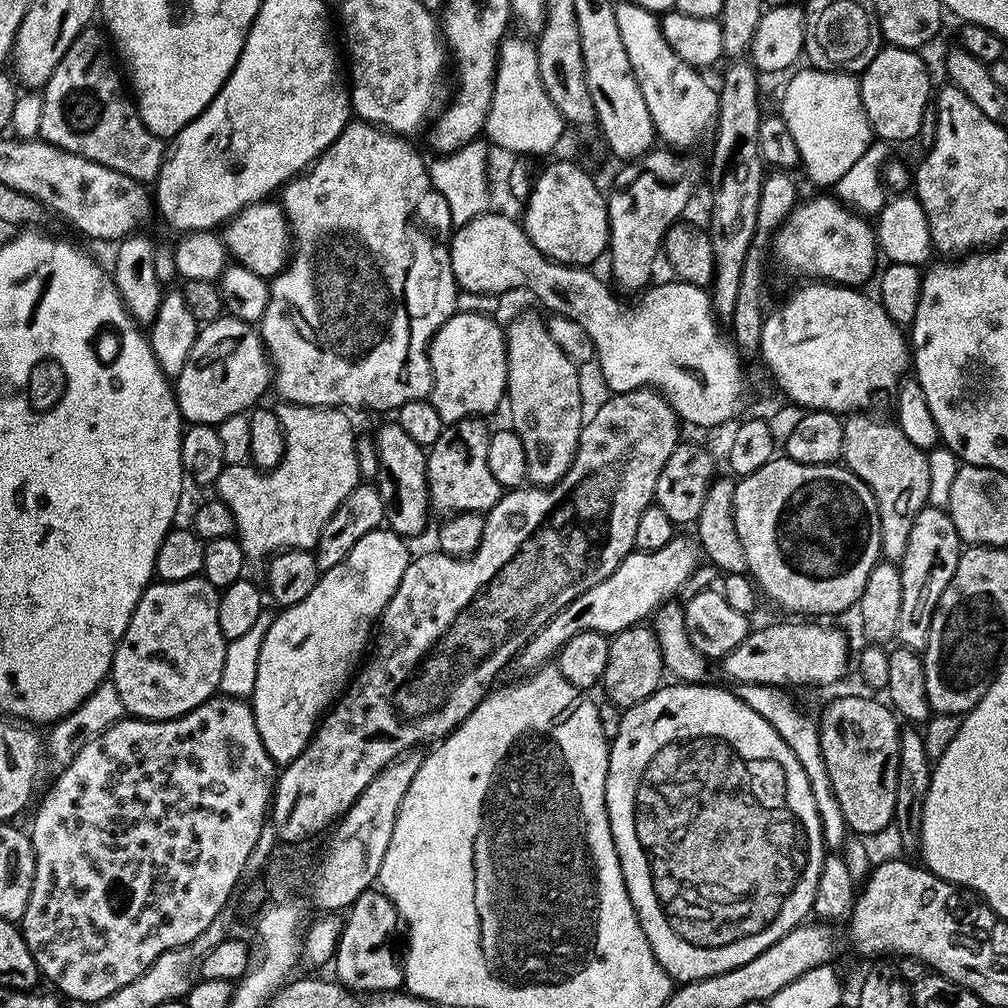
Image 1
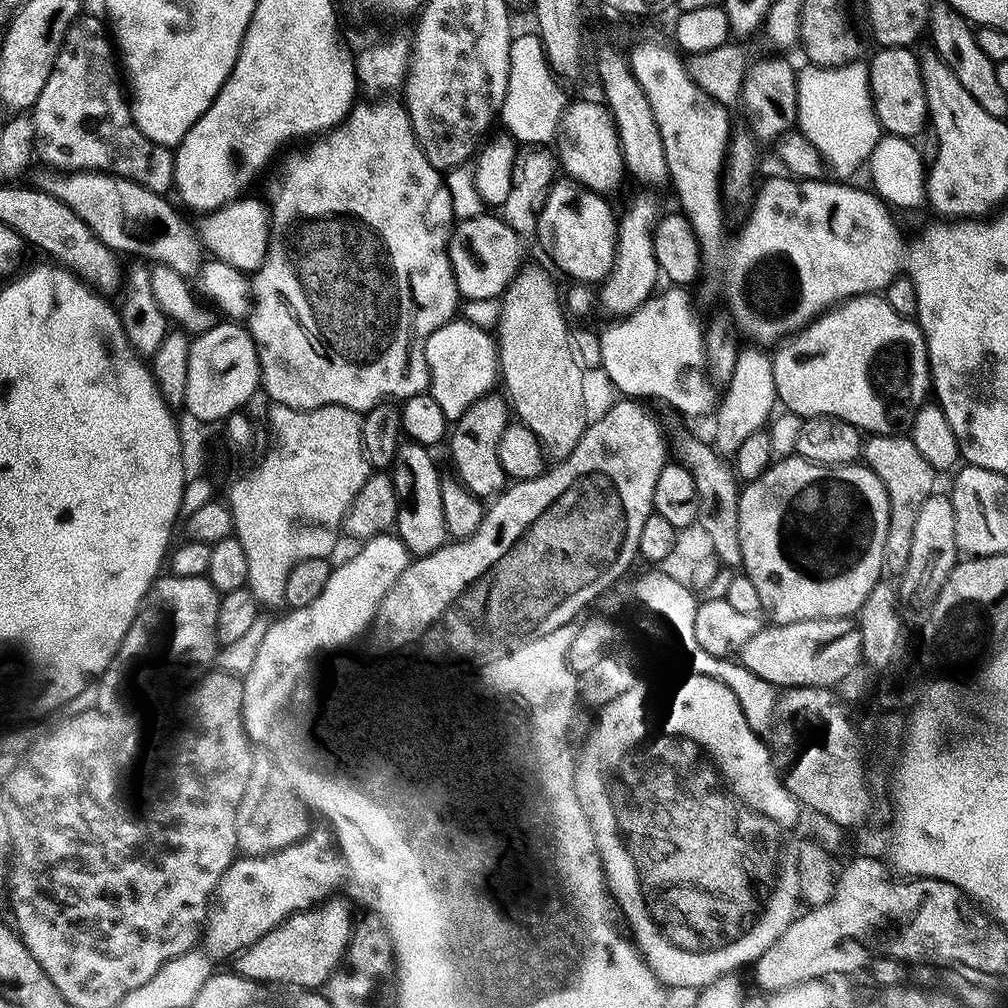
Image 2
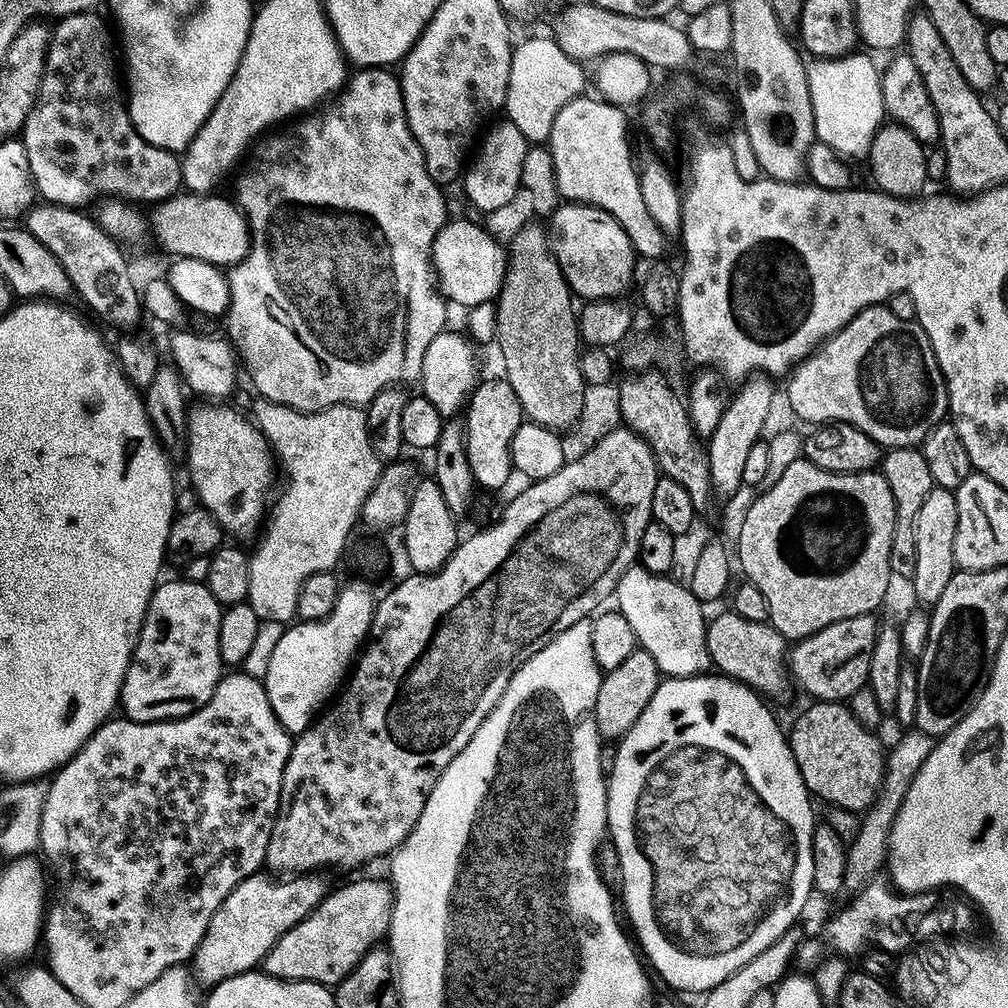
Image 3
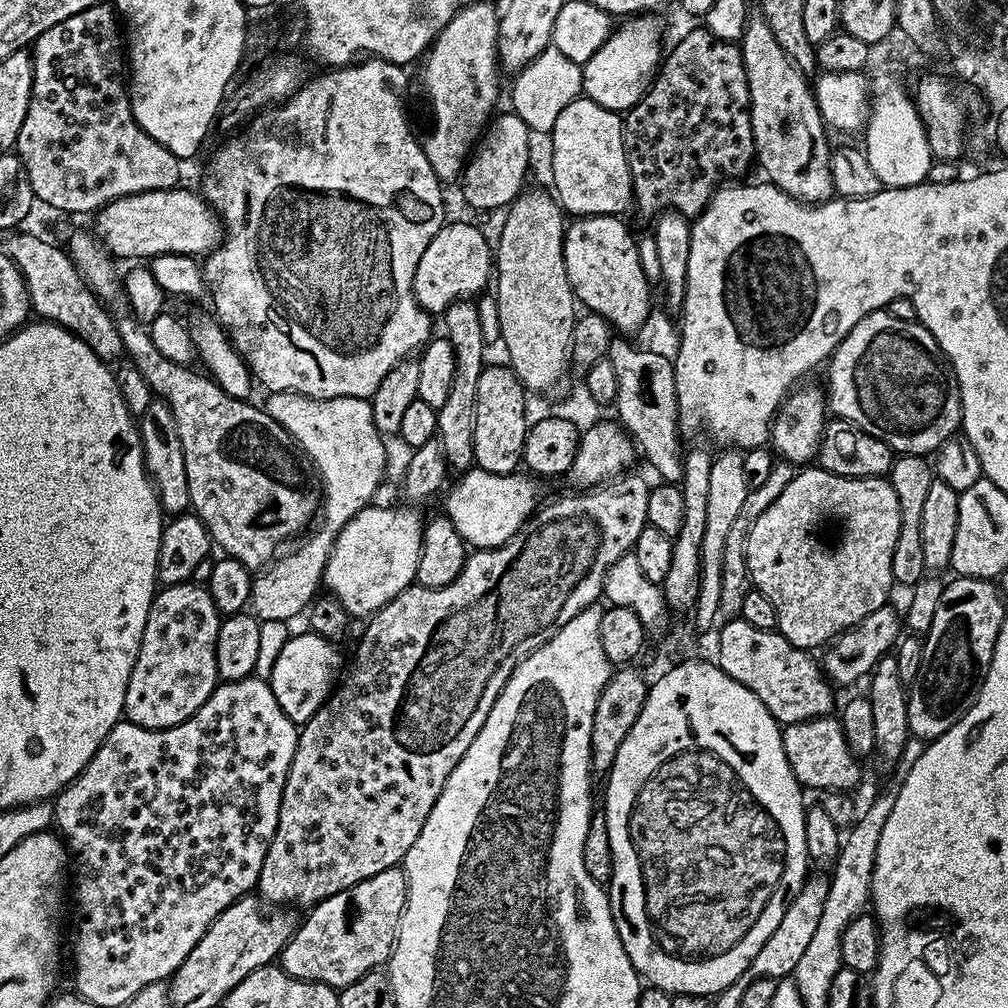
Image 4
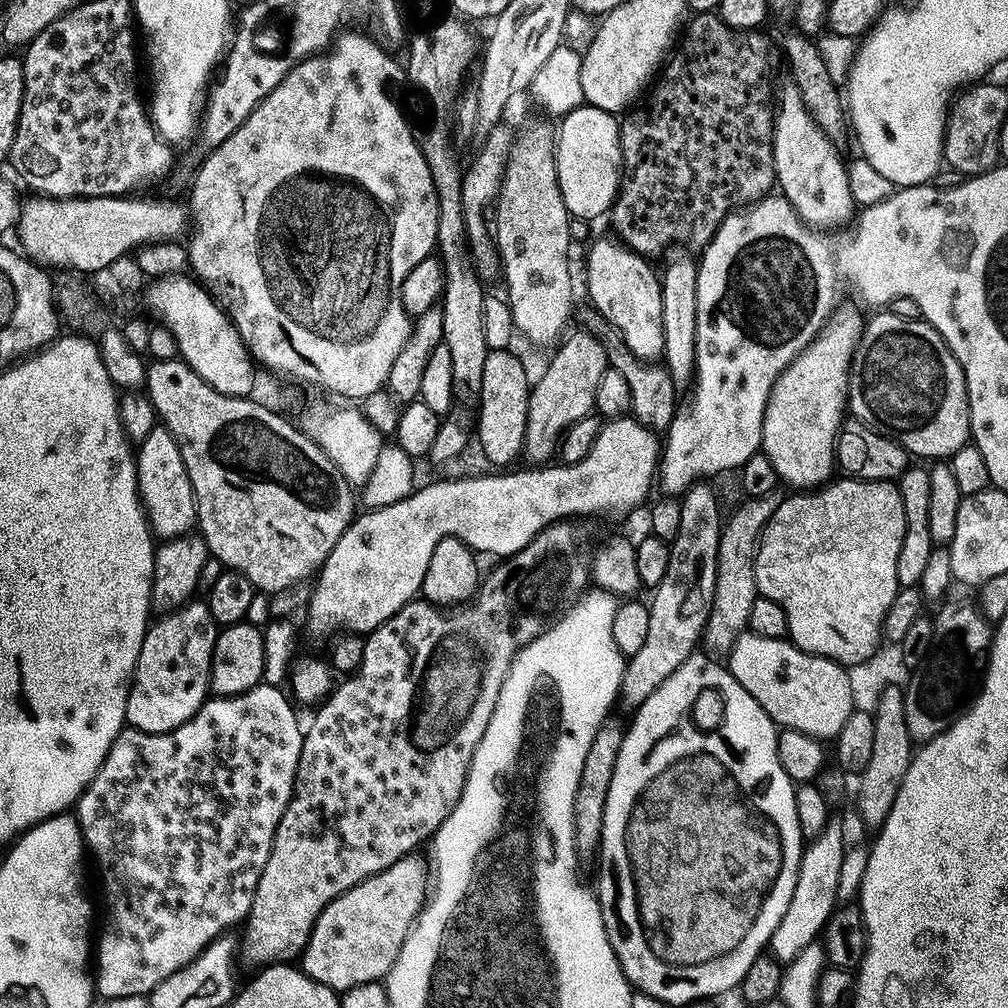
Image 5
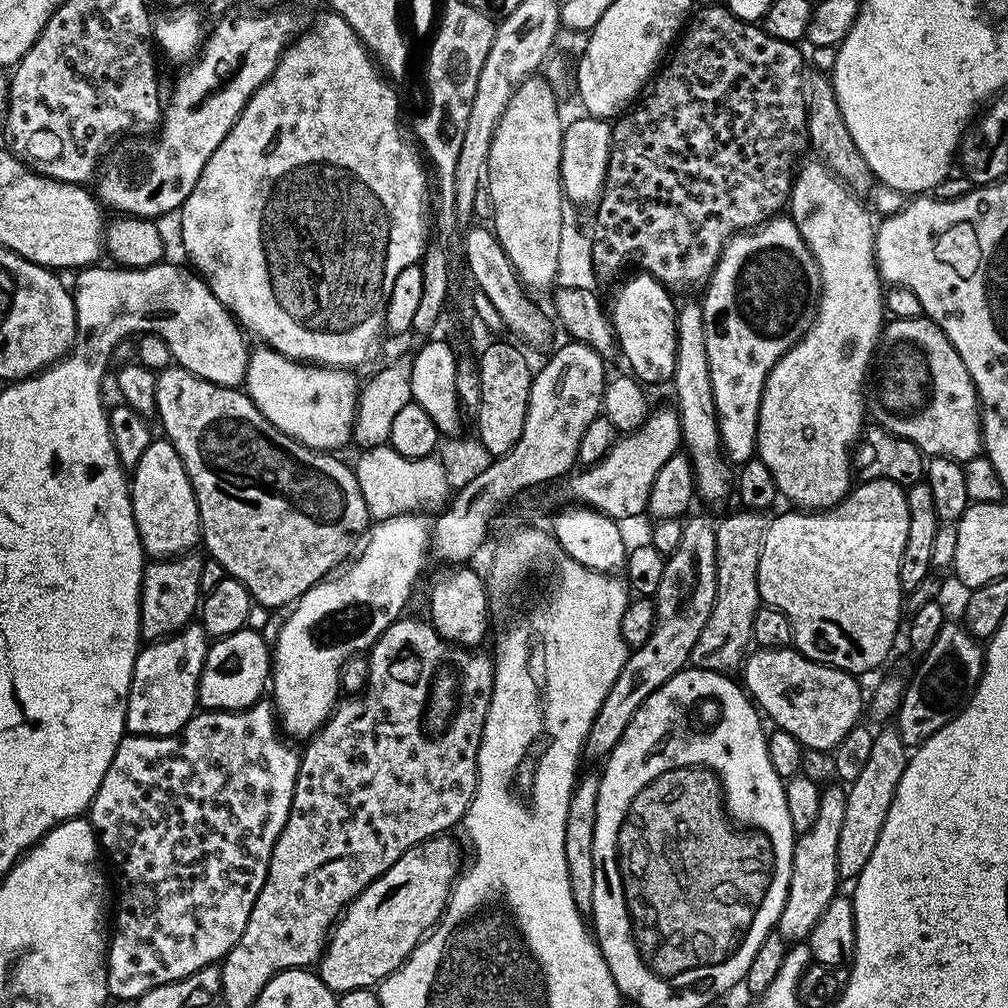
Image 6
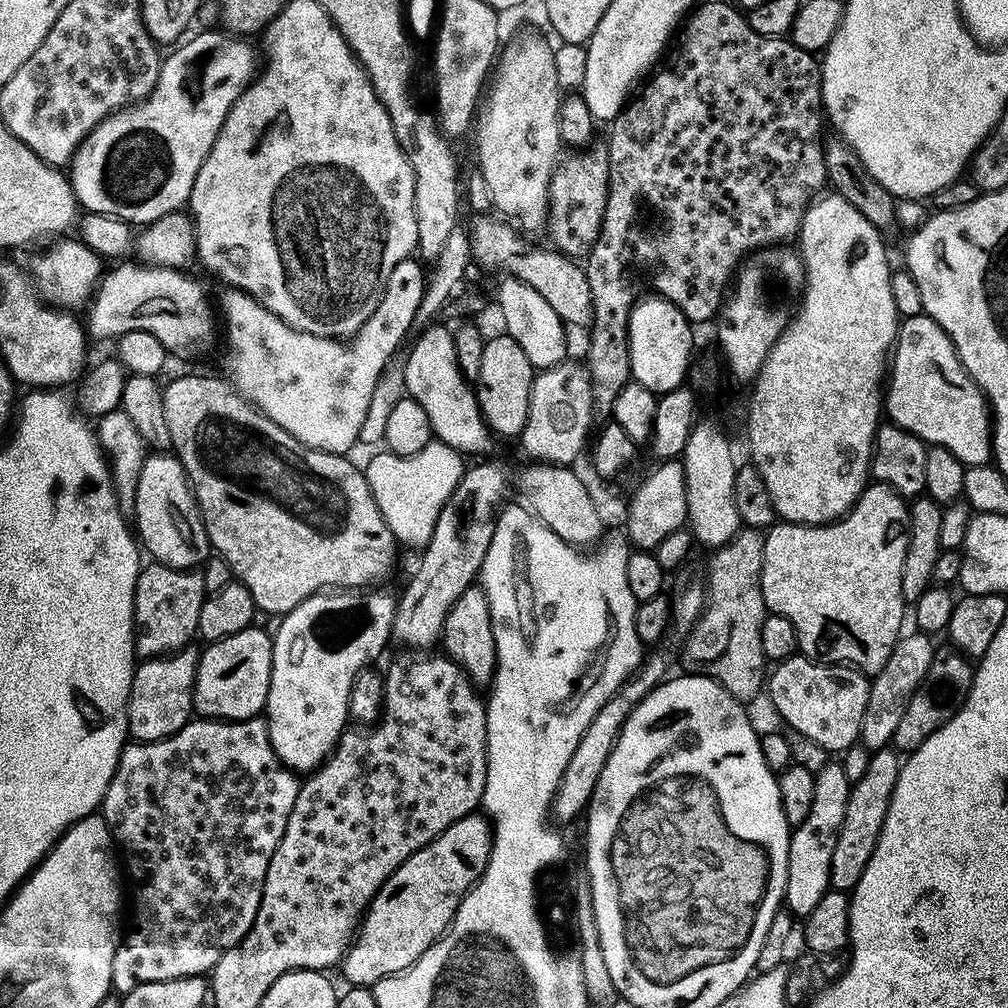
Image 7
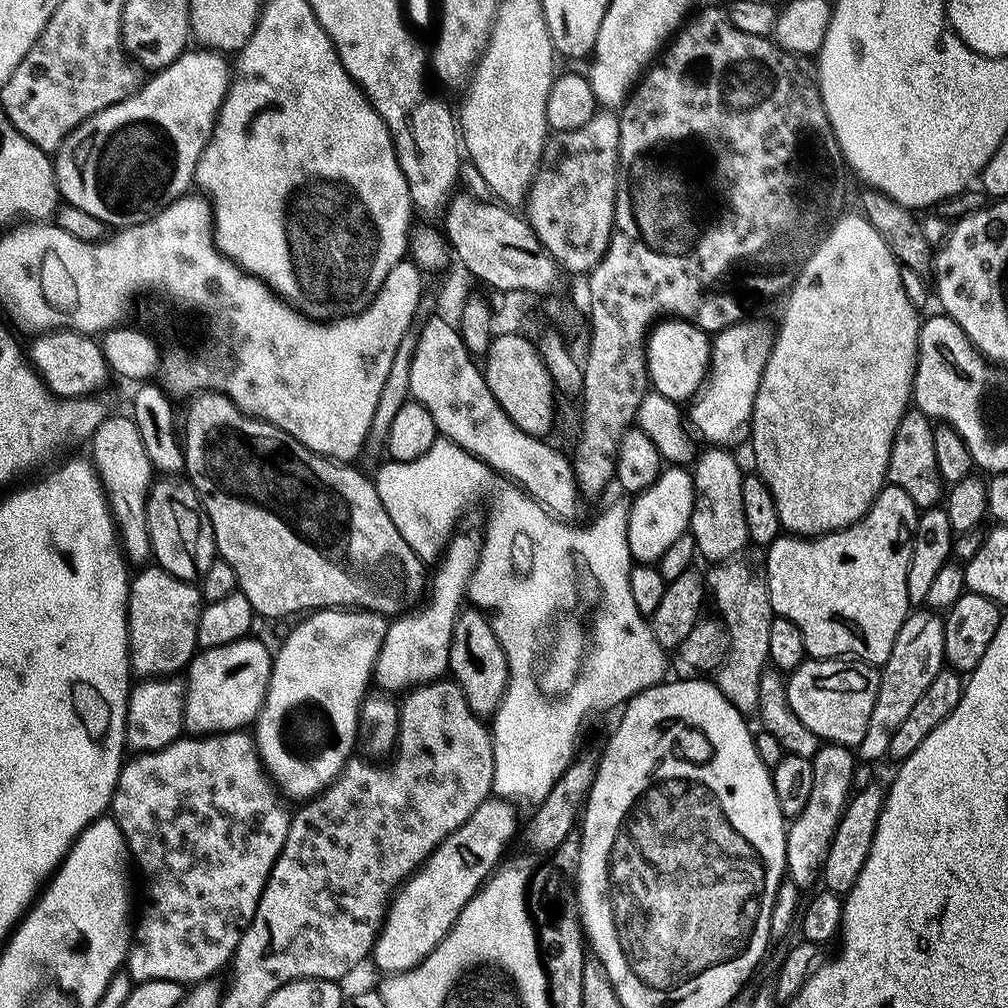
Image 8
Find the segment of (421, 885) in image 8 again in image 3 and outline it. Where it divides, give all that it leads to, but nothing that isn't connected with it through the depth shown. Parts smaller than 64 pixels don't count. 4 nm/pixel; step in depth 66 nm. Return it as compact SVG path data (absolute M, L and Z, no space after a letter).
M356 880L353 884L344 884L327 893L324 901L302 922L298 922L266 954L262 965L269 976L280 980L305 980L315 984L335 986L344 980L358 966L358 962L368 951L377 947L387 937L388 926L392 923L392 902L394 893L387 883L380 880Z

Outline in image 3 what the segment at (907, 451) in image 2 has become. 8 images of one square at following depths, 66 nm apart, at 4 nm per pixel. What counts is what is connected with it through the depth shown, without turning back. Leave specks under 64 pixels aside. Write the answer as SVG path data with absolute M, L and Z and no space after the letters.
M919 447L894 448L883 453L882 474L890 486L890 494L894 494L894 506L896 507L894 542L890 542L892 576L911 578L914 574L914 562L918 559L914 538L918 513L922 510L922 502L926 502L926 494L930 494L934 486L930 478L930 466L926 466L926 458Z

